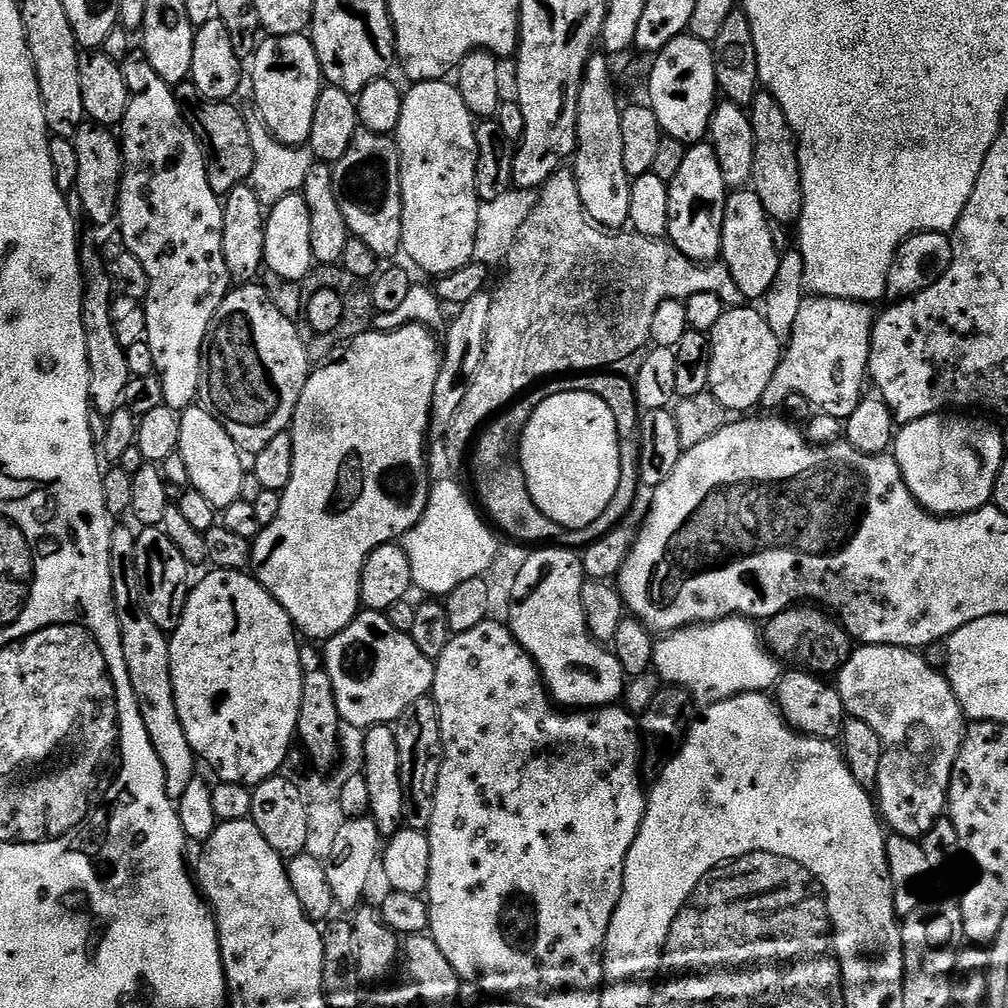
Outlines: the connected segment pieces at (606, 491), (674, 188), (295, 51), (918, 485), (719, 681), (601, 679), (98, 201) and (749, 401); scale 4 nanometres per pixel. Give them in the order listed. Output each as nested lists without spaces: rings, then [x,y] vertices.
[[[589,392],[545,395],[520,433],[518,467],[523,472],[528,496],[536,503],[538,510],[552,519],[561,530],[579,530],[598,522],[610,502],[614,502],[614,490],[618,490],[622,471],[618,422],[614,422],[610,406]]]
[[[711,143],[693,144],[685,151],[682,167],[678,169],[678,174],[674,174],[674,178],[668,181],[668,193],[670,194],[670,222],[667,239],[683,256],[690,258],[695,264],[707,266],[719,261],[721,259],[722,226],[730,190],[722,178],[722,166],[718,166],[718,158],[714,154]]]
[[[304,34],[269,35],[264,39],[259,41],[250,60],[255,111],[264,120],[273,138],[293,146],[307,145],[310,130],[314,130],[314,106],[318,106],[322,87],[318,54],[311,39]]]
[[[962,414],[928,415],[901,425],[892,443],[892,455],[903,480],[914,499],[936,516],[958,516],[985,507],[992,498],[994,481],[1001,462],[1006,458],[1001,429],[978,418],[964,418]]]
[[[742,616],[667,633],[655,641],[652,668],[665,685],[686,689],[704,706],[743,692],[771,693],[782,675],[782,665],[762,643],[757,625]]]
[[[552,547],[533,551],[522,566],[507,625],[516,641],[540,667],[548,695],[557,705],[565,704],[568,710],[595,710],[615,705],[623,697],[626,677],[615,651],[604,647],[588,633],[580,597],[586,579],[583,562],[573,549]]]
[[[86,122],[74,141],[78,154],[78,178],[74,196],[80,199],[84,212],[96,224],[108,224],[117,219],[120,206],[120,177],[124,174],[124,154],[121,141],[111,127]]]
[[[732,306],[718,318],[718,326],[710,333],[712,353],[710,354],[709,389],[732,414],[748,414],[759,405],[766,386],[774,378],[780,364],[782,346],[774,338],[770,326],[766,326],[763,311],[756,306]]]

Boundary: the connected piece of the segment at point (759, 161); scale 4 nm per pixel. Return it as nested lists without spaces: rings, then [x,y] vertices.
[[[766,90],[756,93],[750,105],[750,119],[754,130],[754,170],[751,187],[758,194],[769,221],[777,225],[799,221],[804,205],[800,177],[800,150],[782,106]]]

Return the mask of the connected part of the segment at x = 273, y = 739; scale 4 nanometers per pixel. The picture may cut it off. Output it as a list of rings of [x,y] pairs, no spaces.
[[[221,568],[208,570],[208,573],[206,573],[197,584],[195,581],[194,587],[189,591],[188,601],[186,602],[184,613],[182,614],[182,622],[178,622],[178,626],[170,634],[170,639],[168,641],[168,649],[170,650],[170,670],[172,671],[172,685],[174,686],[174,706],[178,706],[178,718],[182,722],[182,730],[186,730],[186,742],[190,742],[190,746],[196,751],[197,757],[199,757],[203,763],[205,760],[205,762],[216,771],[217,777],[215,779],[217,781],[225,784],[247,784],[249,786],[255,786],[261,784],[263,780],[269,780],[272,776],[277,775],[277,773],[281,771],[280,767],[283,766],[284,759],[287,758],[288,751],[292,748],[292,740],[294,744],[294,741],[298,736],[296,727],[298,726],[300,707],[302,706],[302,666],[300,665],[302,645],[300,645],[296,639],[298,639],[296,625],[292,623],[292,620],[286,614],[284,607],[280,605],[258,581],[256,581],[255,575],[249,574],[247,571],[235,572],[234,570],[222,570]]]

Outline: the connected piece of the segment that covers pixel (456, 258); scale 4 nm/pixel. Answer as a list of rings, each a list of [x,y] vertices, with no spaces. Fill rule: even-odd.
[[[447,79],[421,80],[404,92],[402,118],[394,133],[400,149],[400,189],[402,190],[402,245],[403,255],[408,255],[432,278],[448,276],[473,263],[475,240],[479,234],[480,198],[476,193],[475,168],[478,162],[476,145],[477,121],[472,111],[462,102],[462,94],[455,83]]]

